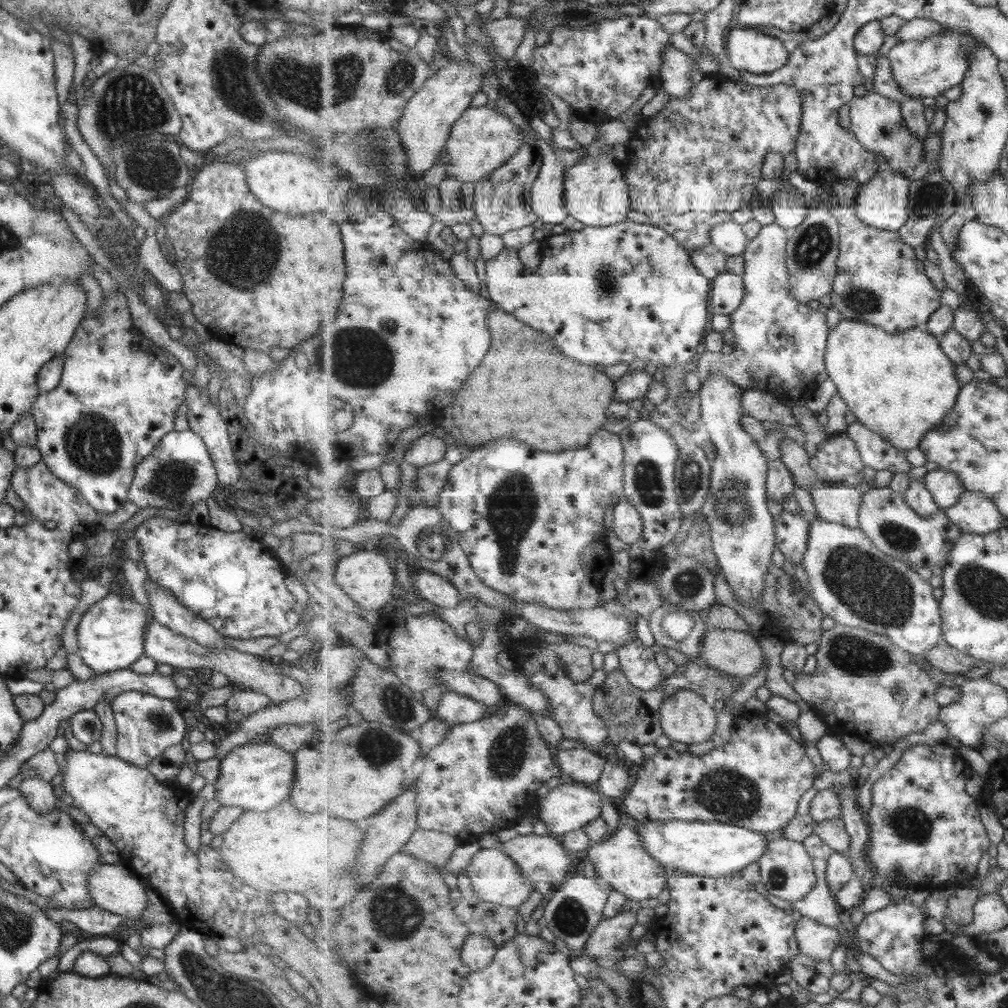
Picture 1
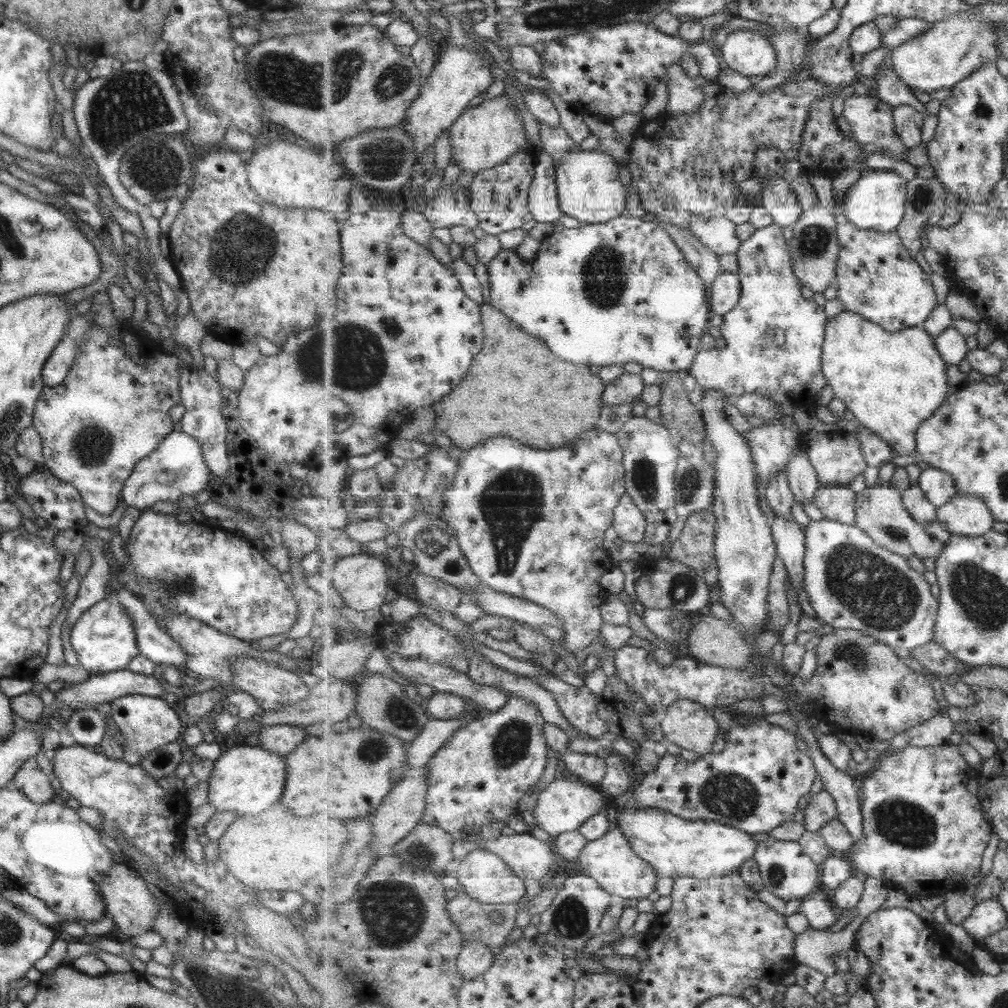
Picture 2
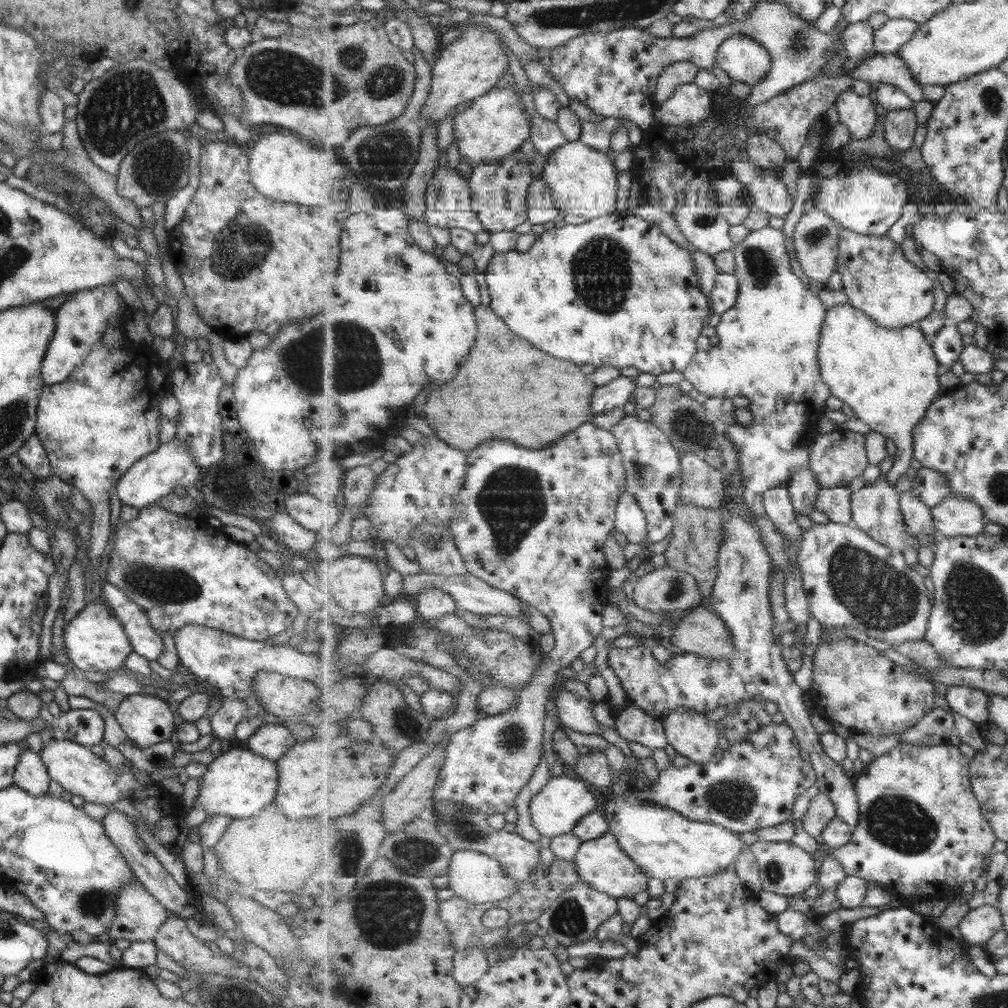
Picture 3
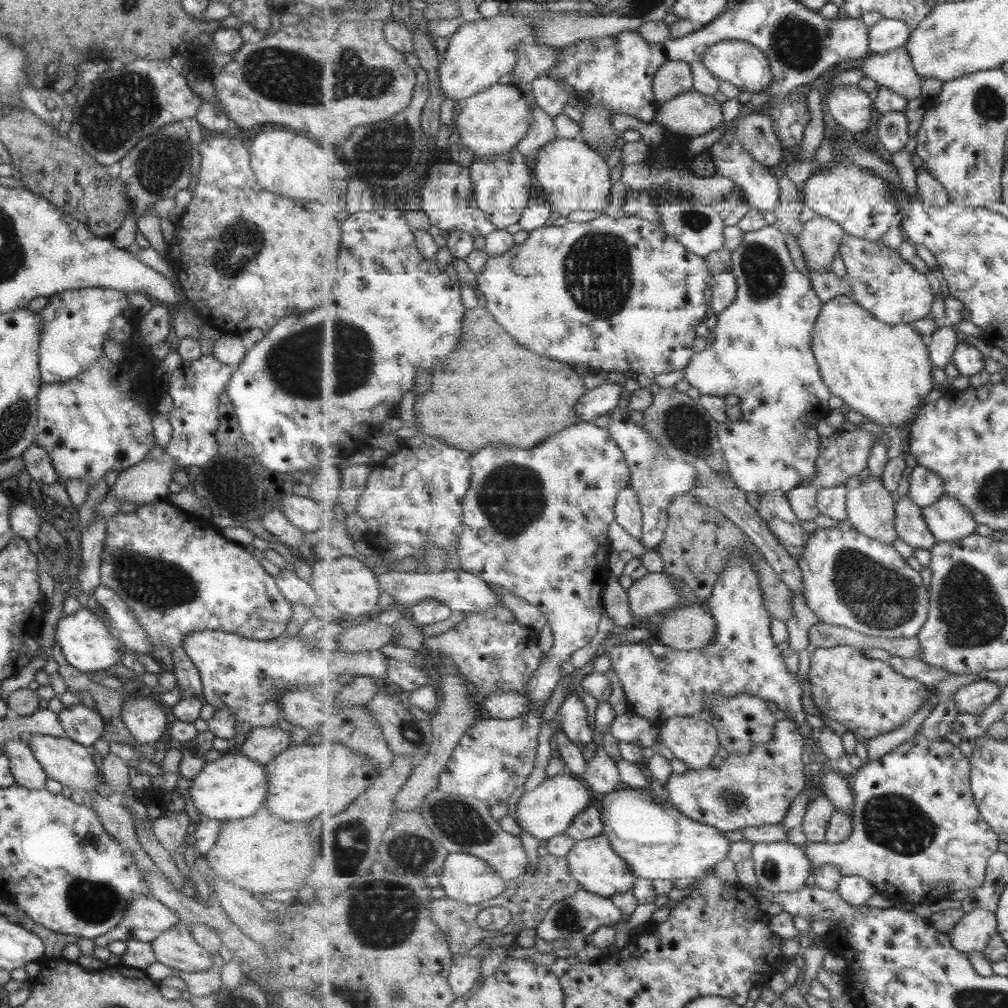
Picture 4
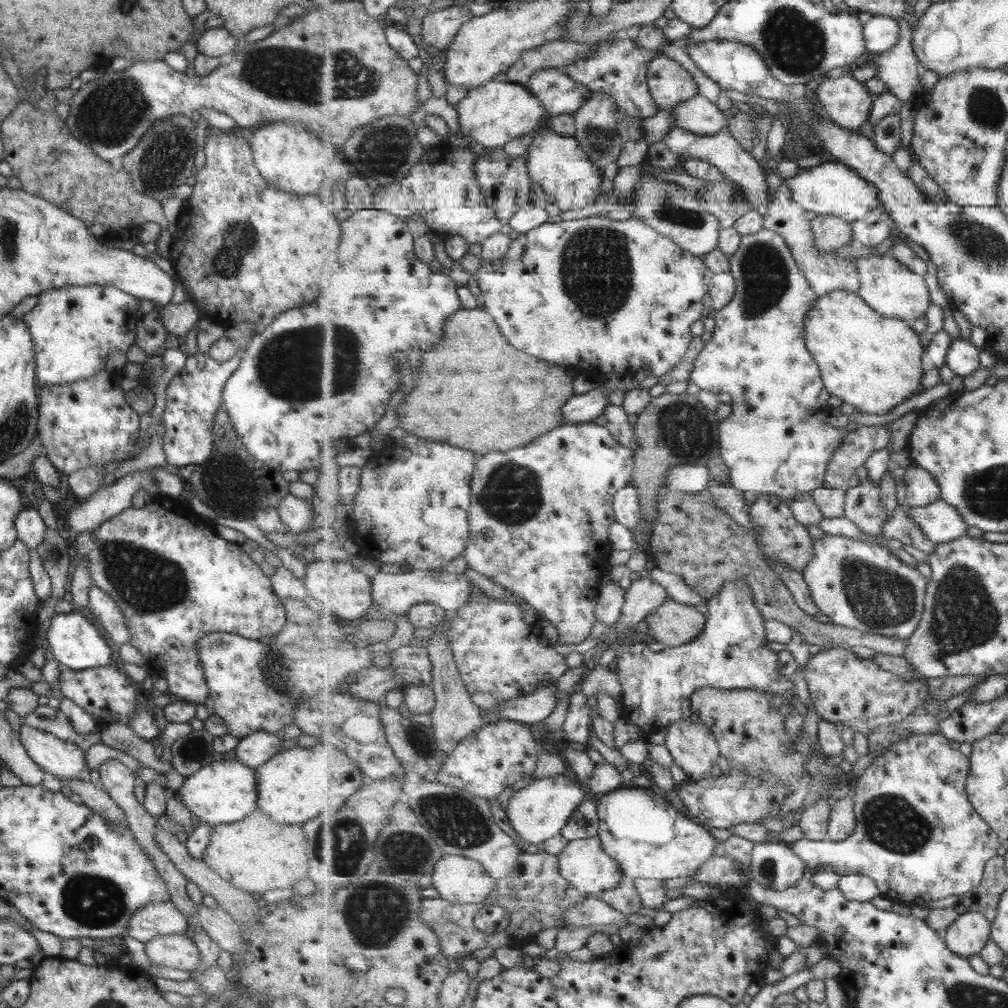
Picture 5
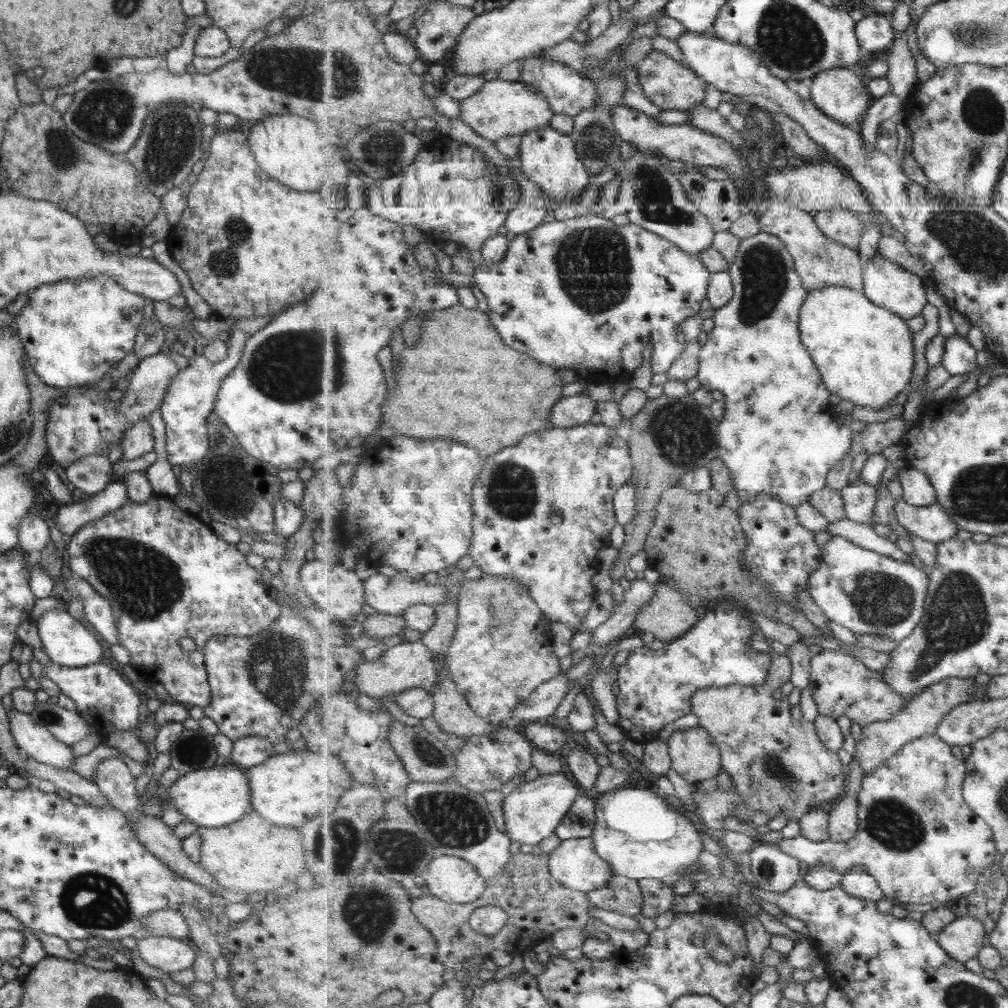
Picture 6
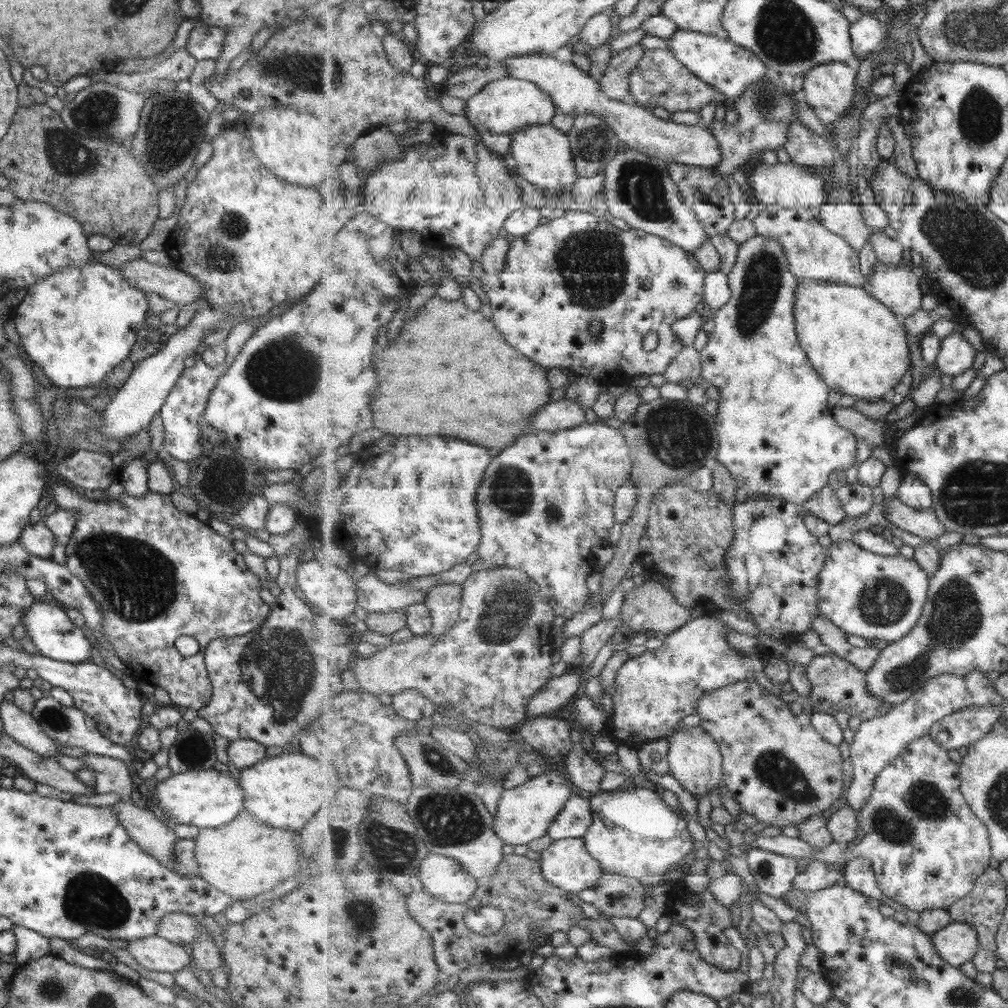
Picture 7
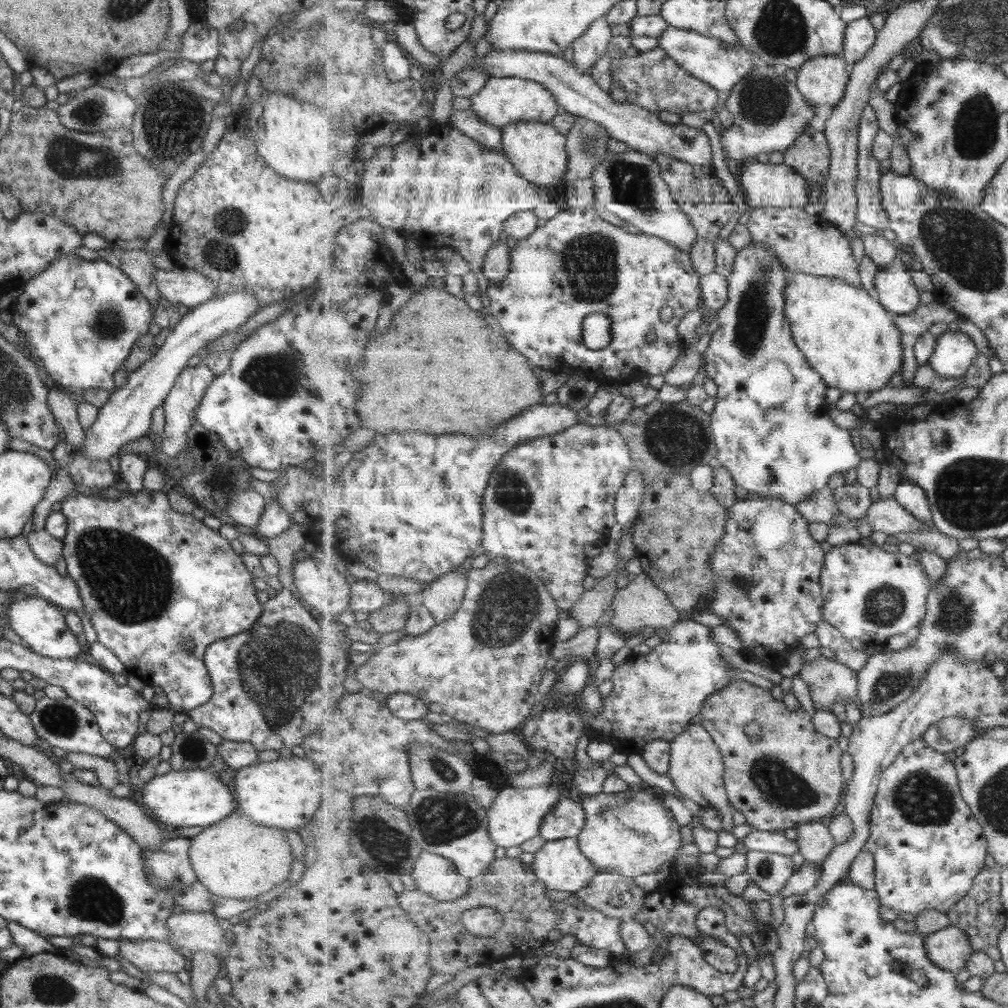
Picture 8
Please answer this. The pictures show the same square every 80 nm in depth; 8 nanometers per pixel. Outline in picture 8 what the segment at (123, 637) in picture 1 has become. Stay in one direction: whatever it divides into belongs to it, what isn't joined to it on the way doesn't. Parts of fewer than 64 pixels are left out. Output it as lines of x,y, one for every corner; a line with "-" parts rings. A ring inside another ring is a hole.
21,596
13,599
7,607
9,627
30,649
44,657
75,659
75,654
85,654
85,649
77,643
75,635
67,629
63,613
41,597

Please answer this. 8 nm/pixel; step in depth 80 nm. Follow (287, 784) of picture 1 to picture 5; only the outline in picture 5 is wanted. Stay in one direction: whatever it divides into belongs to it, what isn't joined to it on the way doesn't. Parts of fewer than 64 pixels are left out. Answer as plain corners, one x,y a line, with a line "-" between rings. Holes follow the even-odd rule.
225,756
222,761
212,761
209,766
202,766
185,777
175,792
190,814
207,827
239,822
257,808
253,769
230,756

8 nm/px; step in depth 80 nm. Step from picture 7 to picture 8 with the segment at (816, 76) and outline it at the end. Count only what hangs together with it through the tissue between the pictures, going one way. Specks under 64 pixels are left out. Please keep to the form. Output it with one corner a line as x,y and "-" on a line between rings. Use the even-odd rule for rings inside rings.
837,55
813,57
796,70
797,90
803,93
809,104
815,108
815,118
811,120
812,128
824,131
825,122
832,109
844,98
850,81
847,61

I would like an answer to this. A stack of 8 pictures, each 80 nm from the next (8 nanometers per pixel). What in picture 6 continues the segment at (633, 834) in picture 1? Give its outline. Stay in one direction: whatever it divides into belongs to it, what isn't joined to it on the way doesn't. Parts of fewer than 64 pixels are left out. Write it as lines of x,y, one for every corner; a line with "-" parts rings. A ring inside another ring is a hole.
591,837
563,840
550,856
553,878
580,892
607,888
615,876
613,866
597,855

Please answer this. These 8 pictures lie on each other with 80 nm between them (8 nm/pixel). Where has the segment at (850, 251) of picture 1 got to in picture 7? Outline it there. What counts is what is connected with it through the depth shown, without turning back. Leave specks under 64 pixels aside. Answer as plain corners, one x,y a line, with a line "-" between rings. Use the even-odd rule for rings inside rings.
878,261
869,282
871,294
903,317
913,316
921,310
923,292
919,288
919,275
905,265
885,264

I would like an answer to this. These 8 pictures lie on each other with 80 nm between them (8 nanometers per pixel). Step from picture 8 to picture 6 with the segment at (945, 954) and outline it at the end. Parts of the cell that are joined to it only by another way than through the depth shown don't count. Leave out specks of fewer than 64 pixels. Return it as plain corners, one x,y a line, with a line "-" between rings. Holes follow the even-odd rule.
958,917
951,924
948,924
937,936
941,948
944,948
949,956
957,961
963,961
965,964
972,959
977,959
980,950
987,945
987,928
984,921
973,917

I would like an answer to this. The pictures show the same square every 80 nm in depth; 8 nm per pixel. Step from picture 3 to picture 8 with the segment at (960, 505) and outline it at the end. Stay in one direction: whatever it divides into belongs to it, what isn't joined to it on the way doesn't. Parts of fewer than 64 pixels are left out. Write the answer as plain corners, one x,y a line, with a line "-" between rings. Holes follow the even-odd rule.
896,498
879,499
874,502
868,510
868,514
864,516
863,522
870,524
873,530
884,532
887,535
931,529
931,526
921,522
904,505
899,504

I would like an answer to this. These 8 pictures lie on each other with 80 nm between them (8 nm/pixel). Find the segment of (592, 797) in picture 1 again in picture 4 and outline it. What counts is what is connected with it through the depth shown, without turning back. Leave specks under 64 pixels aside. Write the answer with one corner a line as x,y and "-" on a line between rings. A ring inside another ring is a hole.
573,774
547,777
532,791
523,793
516,806
516,822
521,830
527,831
538,840
549,841
564,835
572,827
573,821
591,804
590,787

